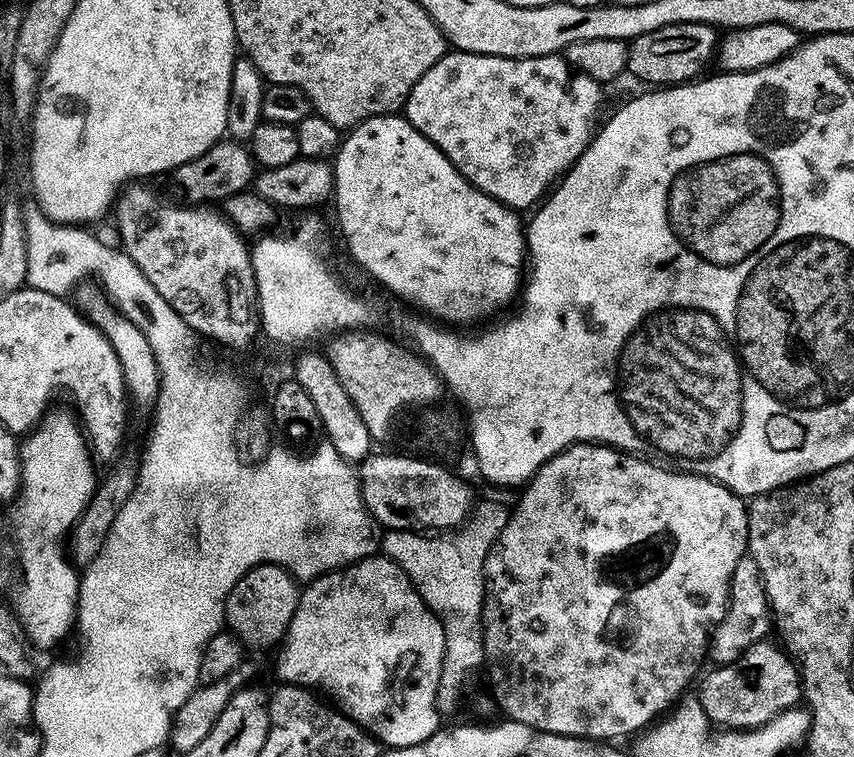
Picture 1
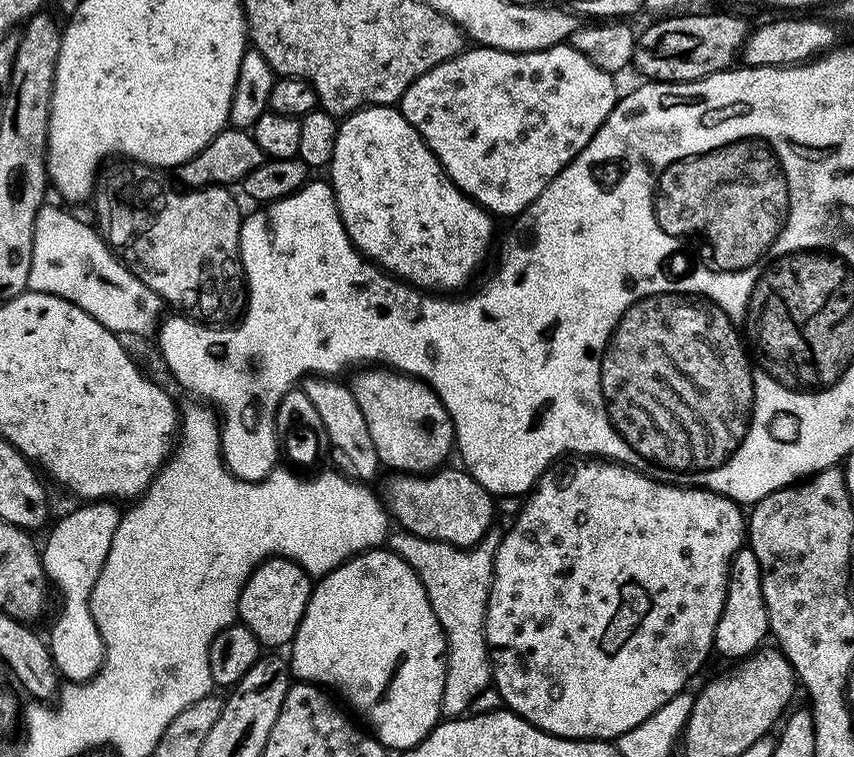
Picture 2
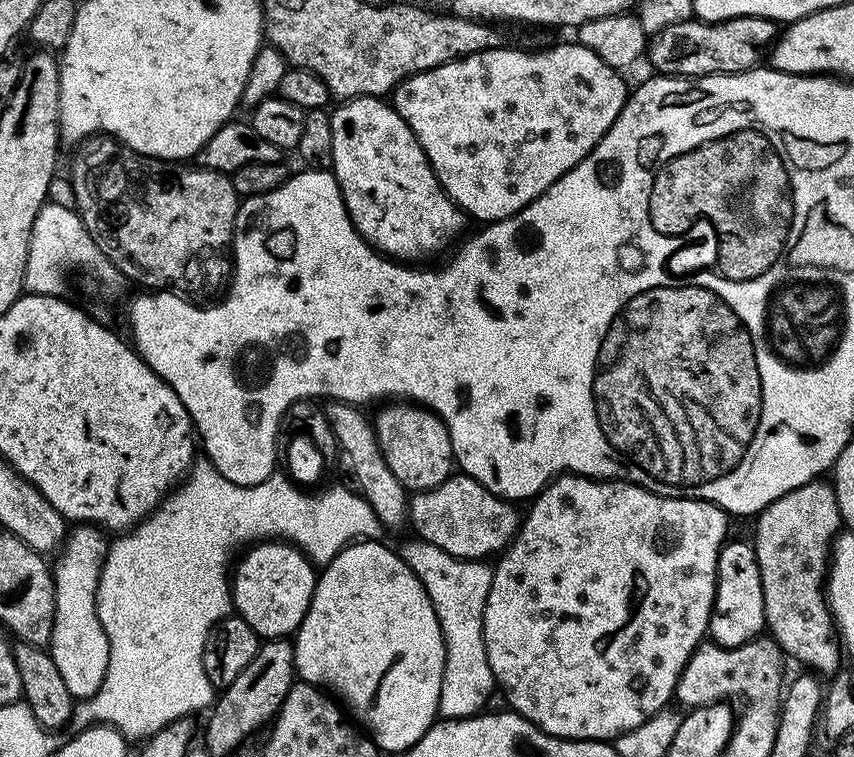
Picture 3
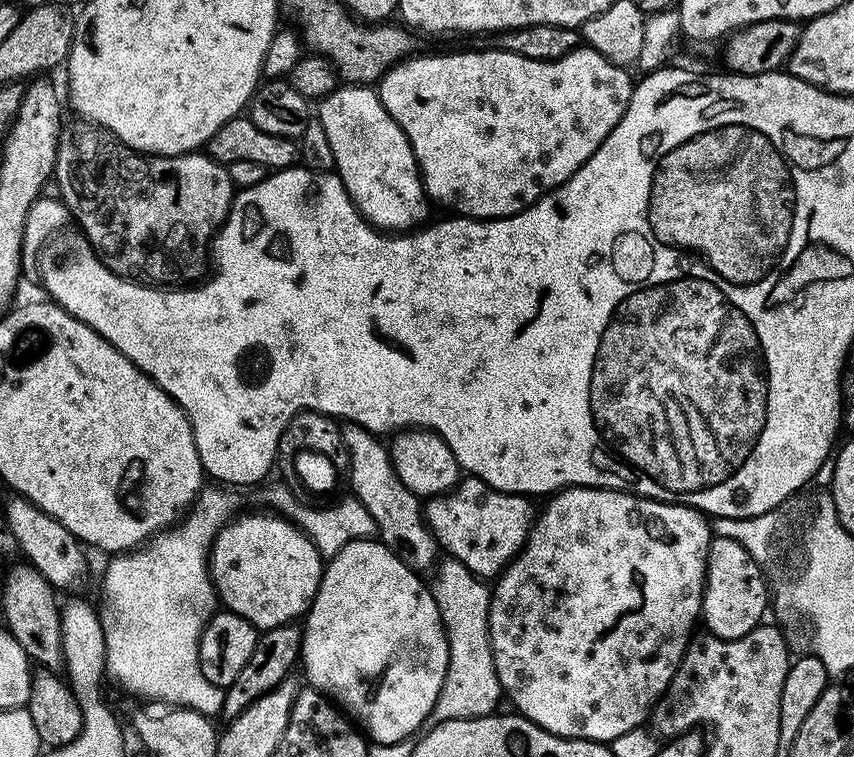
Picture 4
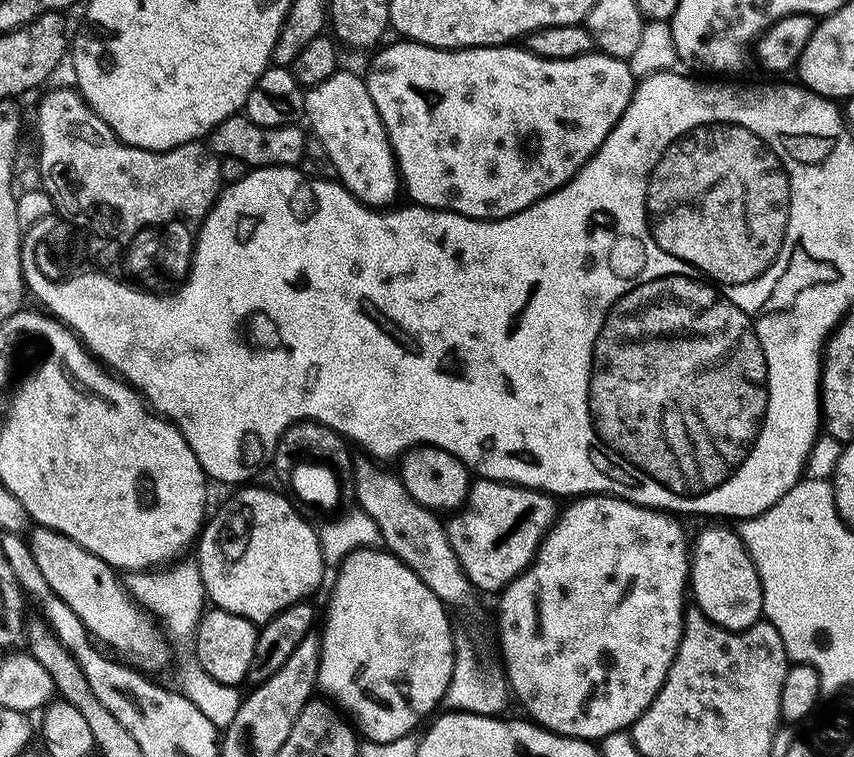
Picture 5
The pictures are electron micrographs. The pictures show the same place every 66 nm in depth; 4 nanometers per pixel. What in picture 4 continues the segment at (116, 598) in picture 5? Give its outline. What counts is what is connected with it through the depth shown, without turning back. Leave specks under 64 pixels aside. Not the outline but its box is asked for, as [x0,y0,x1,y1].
[6,498,85,590]

